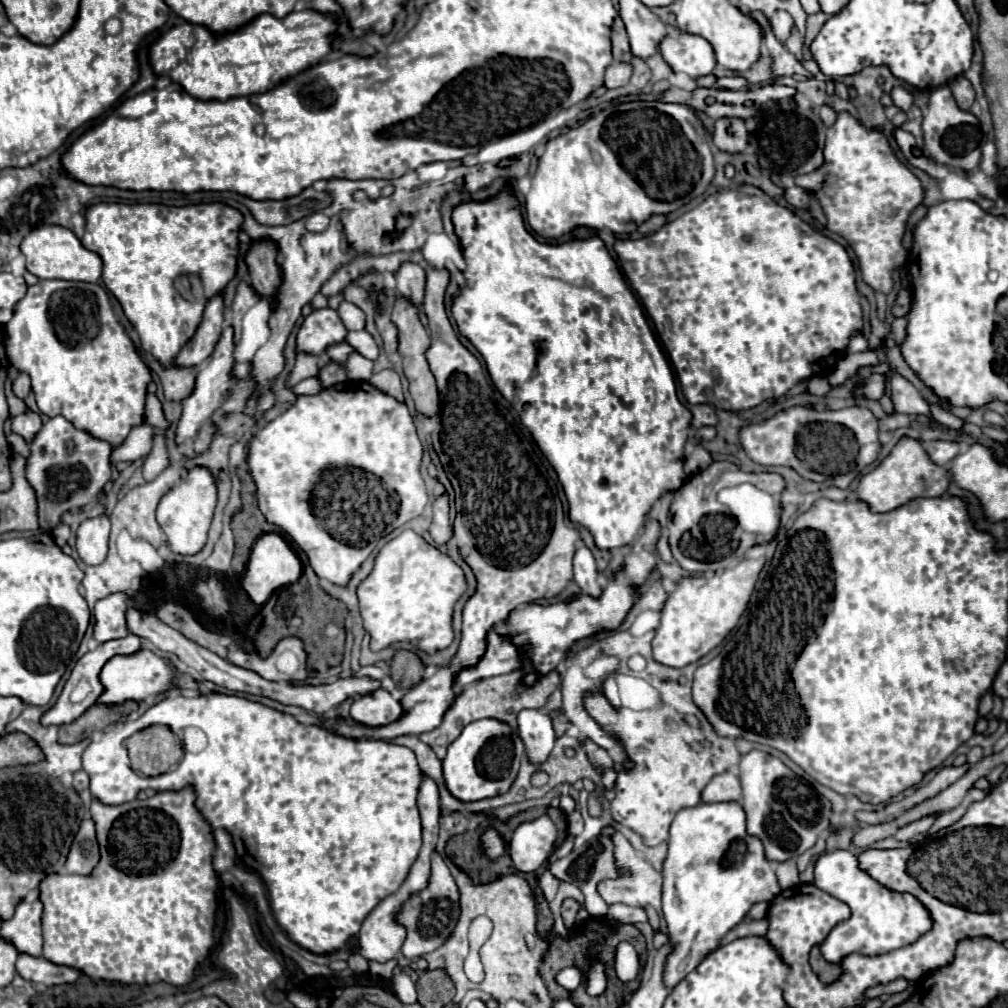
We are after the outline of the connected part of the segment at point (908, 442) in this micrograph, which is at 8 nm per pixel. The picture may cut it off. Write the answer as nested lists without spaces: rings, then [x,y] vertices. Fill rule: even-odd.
[[[902,437],[892,453],[870,473],[866,473],[856,487],[856,497],[868,503],[872,513],[888,513],[904,503],[918,499],[918,497],[944,497],[948,491],[948,469],[934,465],[922,443],[910,437]]]

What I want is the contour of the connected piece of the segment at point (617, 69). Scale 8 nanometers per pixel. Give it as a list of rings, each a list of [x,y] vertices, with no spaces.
[[[612,63],[604,75],[604,87],[606,89],[624,87],[628,83],[630,75],[632,75],[632,67],[628,63]]]

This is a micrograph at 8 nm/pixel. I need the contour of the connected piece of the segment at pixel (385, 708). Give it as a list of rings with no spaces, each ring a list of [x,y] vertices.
[[[378,689],[366,697],[356,697],[350,715],[356,723],[366,727],[384,727],[402,717],[404,709],[398,699],[394,699],[386,689]]]

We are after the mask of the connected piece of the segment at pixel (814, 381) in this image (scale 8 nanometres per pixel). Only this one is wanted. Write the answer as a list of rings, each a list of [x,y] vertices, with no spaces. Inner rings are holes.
[[[812,377],[810,383],[808,383],[808,393],[812,395],[818,395],[818,397],[824,397],[832,391],[832,385],[828,383],[826,377]]]

